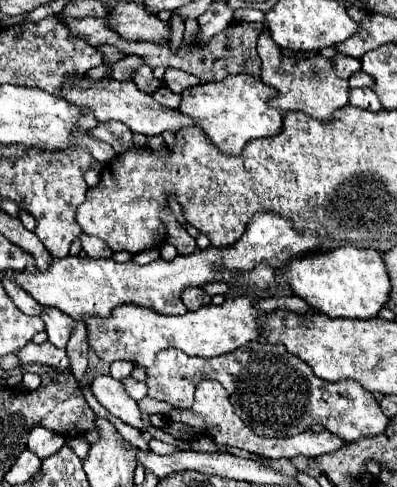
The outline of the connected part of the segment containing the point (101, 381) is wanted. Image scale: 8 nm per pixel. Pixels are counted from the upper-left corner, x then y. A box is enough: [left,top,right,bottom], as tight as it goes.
[90,376,150,430]

